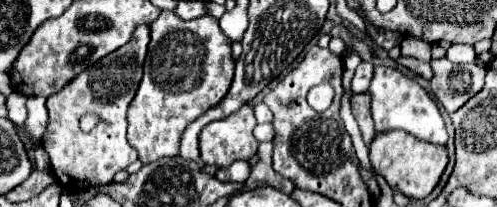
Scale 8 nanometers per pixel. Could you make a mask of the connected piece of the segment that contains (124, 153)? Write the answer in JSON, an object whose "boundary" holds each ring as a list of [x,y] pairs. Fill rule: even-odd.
{"boundary":[[[137,26],[131,42],[115,50],[115,54],[107,54],[107,58],[101,58],[95,66],[87,68],[61,92],[47,98],[49,126],[41,144],[51,158],[51,170],[55,176],[61,178],[65,174],[77,188],[87,188],[111,182],[115,172],[125,170],[137,160],[137,150],[131,148],[125,138],[127,106],[139,88],[149,40],[149,26]],[[87,112],[95,112],[101,118],[101,124],[89,134],[79,128],[79,118]]]}

